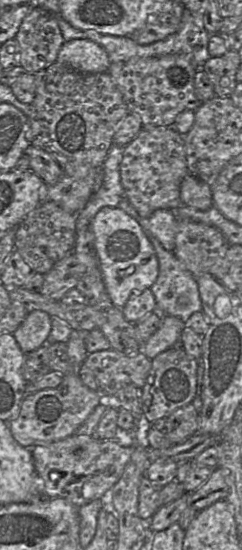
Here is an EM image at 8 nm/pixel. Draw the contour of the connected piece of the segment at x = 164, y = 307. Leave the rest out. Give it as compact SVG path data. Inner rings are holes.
M124 198L118 207L125 211L129 216L133 217L142 227L150 242L153 245L159 263L159 273L156 281L151 286L154 294L157 311L162 315L171 315L178 317L183 323L187 324L190 316L195 312L202 311L202 301L199 294L199 288L196 277L194 277L186 267L174 256L174 254L166 250L161 243L150 233L147 218L142 217L135 208Z

